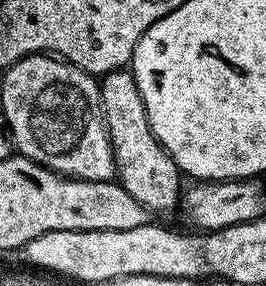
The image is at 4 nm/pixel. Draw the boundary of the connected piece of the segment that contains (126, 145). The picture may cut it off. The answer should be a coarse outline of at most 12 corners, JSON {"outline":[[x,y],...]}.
{"outline":[[132,72],[99,81],[116,180],[151,215],[178,208],[183,174]]}

